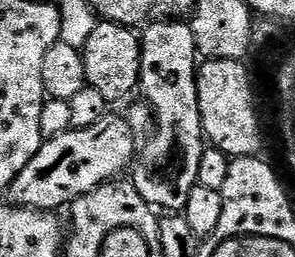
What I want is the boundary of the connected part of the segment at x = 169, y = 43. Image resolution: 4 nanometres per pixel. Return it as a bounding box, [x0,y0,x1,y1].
[132,21,208,213]

